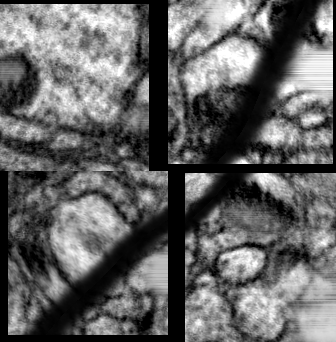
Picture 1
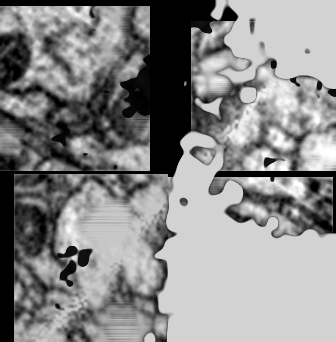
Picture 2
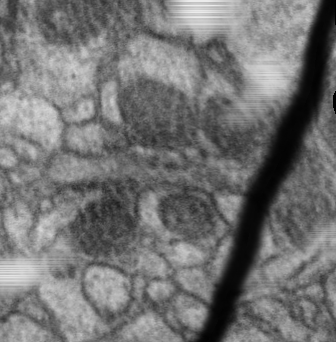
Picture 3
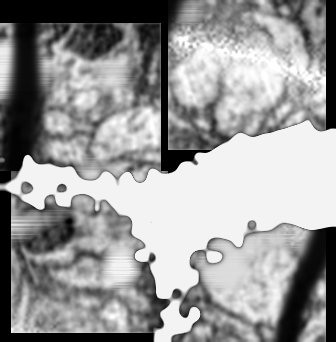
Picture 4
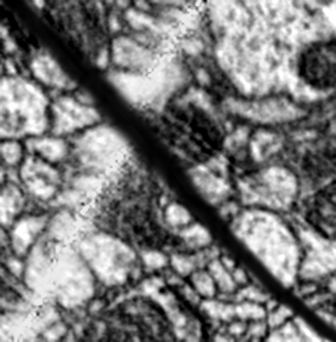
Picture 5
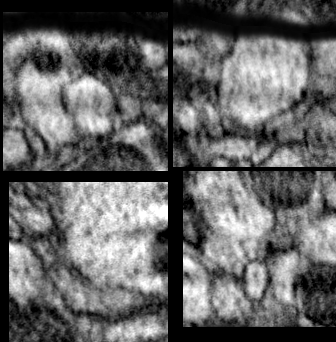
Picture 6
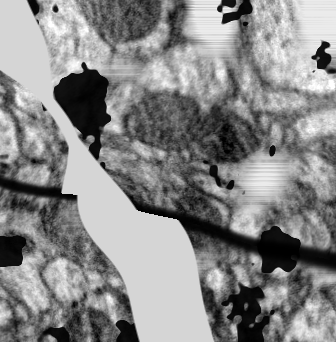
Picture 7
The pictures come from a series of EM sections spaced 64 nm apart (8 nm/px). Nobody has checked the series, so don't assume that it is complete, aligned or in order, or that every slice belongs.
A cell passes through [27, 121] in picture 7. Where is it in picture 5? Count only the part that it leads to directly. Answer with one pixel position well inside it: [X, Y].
[68, 119]

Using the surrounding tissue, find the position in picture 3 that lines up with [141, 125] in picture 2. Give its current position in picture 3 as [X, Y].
[213, 136]

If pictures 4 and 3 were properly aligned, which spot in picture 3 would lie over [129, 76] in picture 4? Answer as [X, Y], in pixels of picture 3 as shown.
[34, 58]

